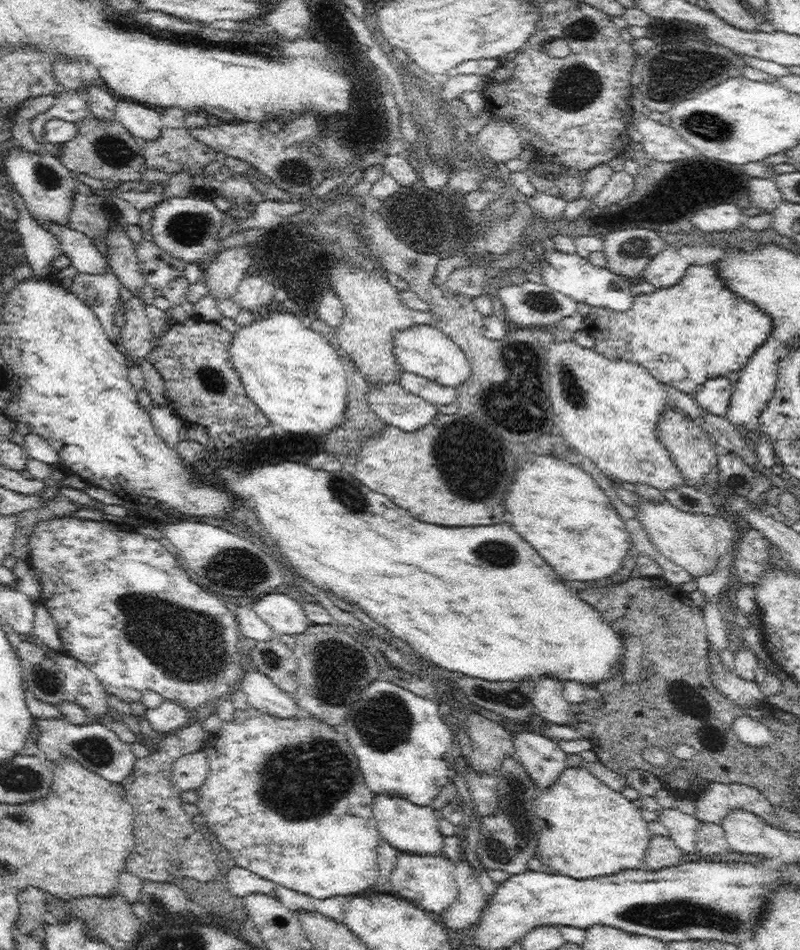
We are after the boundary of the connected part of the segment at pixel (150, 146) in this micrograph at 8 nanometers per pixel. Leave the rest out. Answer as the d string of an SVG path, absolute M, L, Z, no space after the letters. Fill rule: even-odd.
M176 124L173 128L163 127L156 140L144 140L140 144L146 168L166 171L168 175L180 171L192 173L192 176L201 174L217 153L194 138L188 129Z

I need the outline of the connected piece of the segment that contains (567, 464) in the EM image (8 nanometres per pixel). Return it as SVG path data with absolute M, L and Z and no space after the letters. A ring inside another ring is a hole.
M528 454L506 496L512 524L564 580L592 582L610 578L624 564L632 546L630 533L598 481L570 461L554 455Z

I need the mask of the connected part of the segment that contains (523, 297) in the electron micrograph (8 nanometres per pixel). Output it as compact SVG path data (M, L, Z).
M526 281L518 285L500 287L495 296L502 301L507 320L524 328L544 328L548 325L557 325L560 320L572 316L578 310L578 302L561 292L555 291L546 284Z

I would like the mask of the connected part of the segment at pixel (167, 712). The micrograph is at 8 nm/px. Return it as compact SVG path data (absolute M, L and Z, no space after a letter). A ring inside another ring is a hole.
M164 700L158 707L146 709L143 718L148 720L148 724L159 735L174 734L186 726L186 720L190 718L191 711L194 710L184 710L175 702Z

